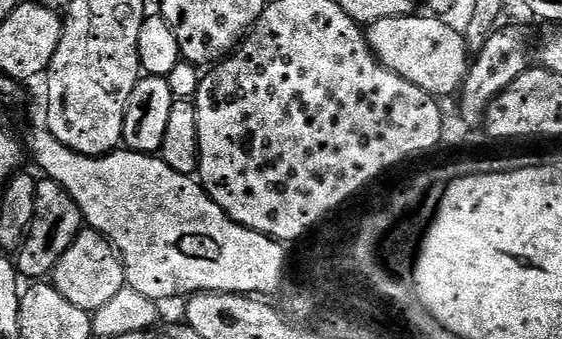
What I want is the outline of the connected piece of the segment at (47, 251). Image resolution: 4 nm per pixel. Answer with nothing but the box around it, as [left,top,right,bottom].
[17,178,85,282]

